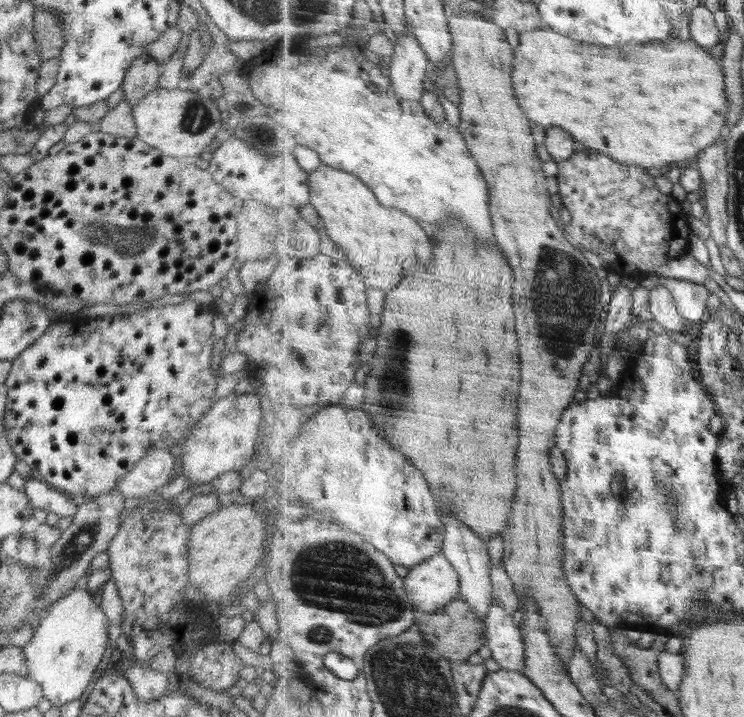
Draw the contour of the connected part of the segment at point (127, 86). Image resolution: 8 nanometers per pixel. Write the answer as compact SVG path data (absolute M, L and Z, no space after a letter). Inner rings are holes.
M148 52L139 56L130 63L124 75L121 90L124 91L124 100L131 107L136 106L146 94L158 87L161 66L152 58Z

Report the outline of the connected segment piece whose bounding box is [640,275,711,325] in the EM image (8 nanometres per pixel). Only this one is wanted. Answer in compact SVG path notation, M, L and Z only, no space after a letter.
M645 276L640 280L640 285L648 290L665 284L675 296L680 312L688 319L689 322L703 323L704 316L708 312L708 298L710 290L699 282L694 280L684 280L670 276Z

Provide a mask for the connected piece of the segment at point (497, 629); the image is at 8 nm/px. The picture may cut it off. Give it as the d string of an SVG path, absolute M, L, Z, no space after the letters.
M497 598L493 600L490 614L487 616L488 645L493 650L493 658L504 669L515 670L524 673L526 668L527 654L526 645L521 625L516 615L510 614Z

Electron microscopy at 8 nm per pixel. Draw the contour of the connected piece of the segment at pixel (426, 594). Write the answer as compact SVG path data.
M444 552L409 570L405 585L422 612L439 612L462 598L460 574Z

